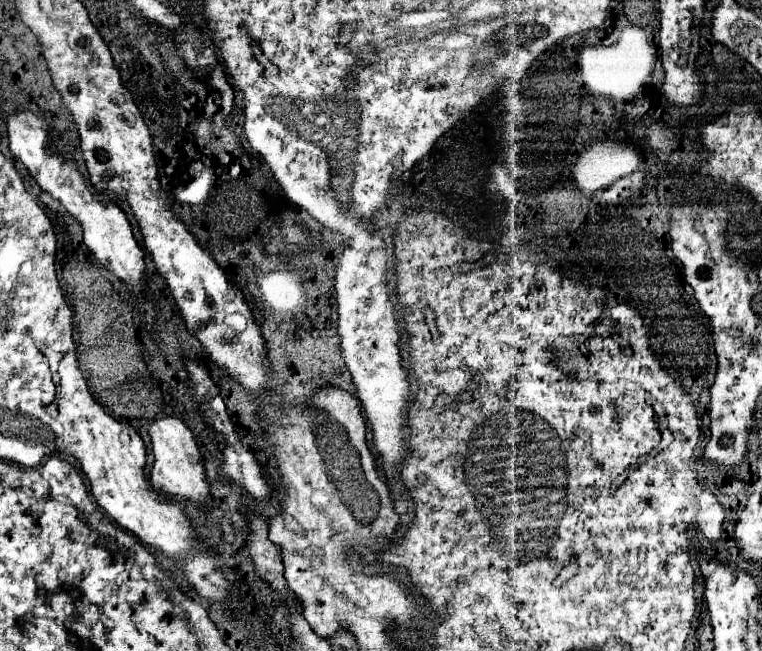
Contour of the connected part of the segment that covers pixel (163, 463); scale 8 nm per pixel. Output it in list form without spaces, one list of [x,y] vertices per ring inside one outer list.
[[[163,417],[155,419],[149,425],[149,437],[153,447],[153,469],[151,469],[151,483],[157,491],[169,493],[169,495],[181,495],[191,501],[205,501],[209,497],[207,493],[207,481],[203,471],[203,459],[199,455],[199,449],[195,445],[195,439],[191,431],[183,425],[177,417]]]

